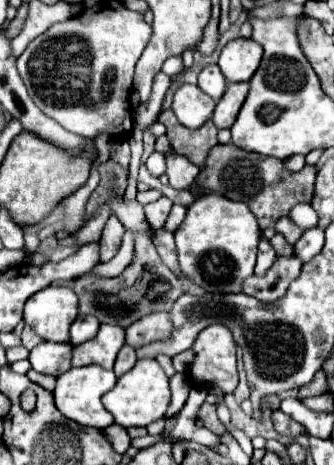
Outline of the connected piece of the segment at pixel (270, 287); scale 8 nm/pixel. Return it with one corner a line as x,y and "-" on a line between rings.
276,256
272,268
264,276
248,276
242,284
242,292
254,296
264,304
272,304
284,296
290,282
300,276
304,262
298,256

